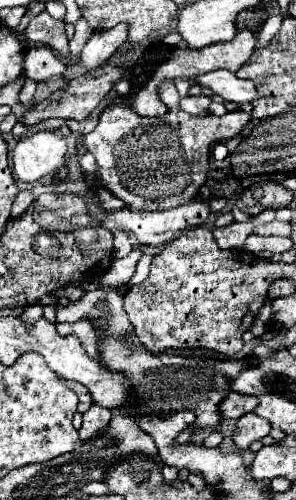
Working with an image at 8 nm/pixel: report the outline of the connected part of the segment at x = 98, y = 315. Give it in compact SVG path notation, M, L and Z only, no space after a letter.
M85 290L85 294L75 300L69 302L69 306L61 308L57 302L53 302L49 296L43 296L43 300L35 302L35 304L51 304L57 308L57 320L59 322L79 322L79 320L91 320L95 324L95 328L99 330L99 362L103 368L109 368L111 372L127 372L127 364L123 364L131 354L139 356L139 352L143 356L151 356L151 352L147 350L145 344L139 342L139 338L135 336L133 324L129 322L125 310L123 310L123 294L119 294L117 290Z

